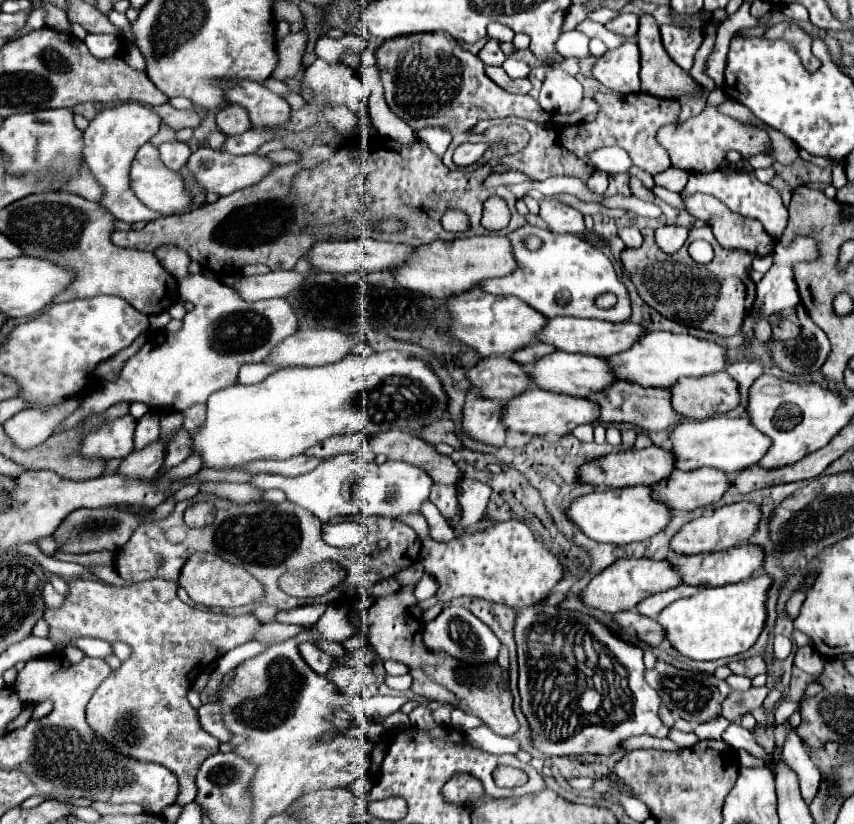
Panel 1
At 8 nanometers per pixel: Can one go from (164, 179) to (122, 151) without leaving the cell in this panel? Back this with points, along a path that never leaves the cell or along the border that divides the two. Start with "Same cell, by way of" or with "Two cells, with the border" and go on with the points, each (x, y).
Two cells, with the border (150, 142), (145, 143), (145, 145), (143, 145), (137, 151), (137, 154), (135, 155), (133, 162), (131, 163), (129, 173), (131, 190)

